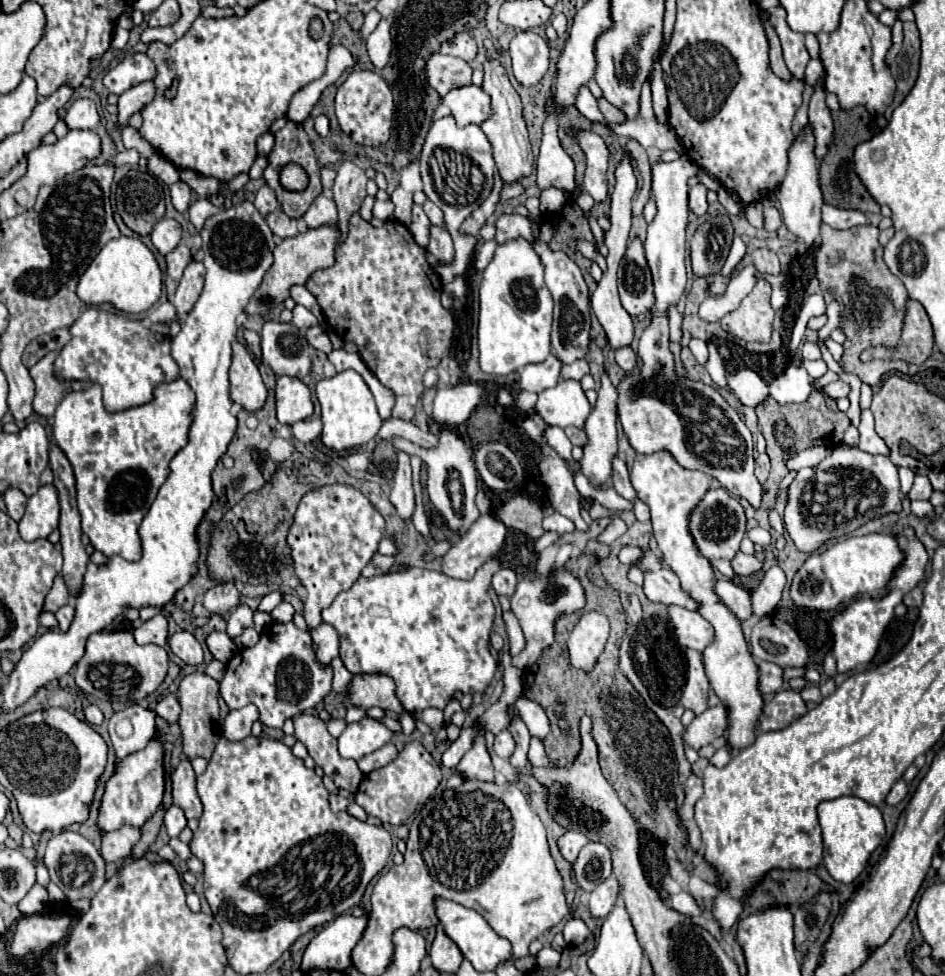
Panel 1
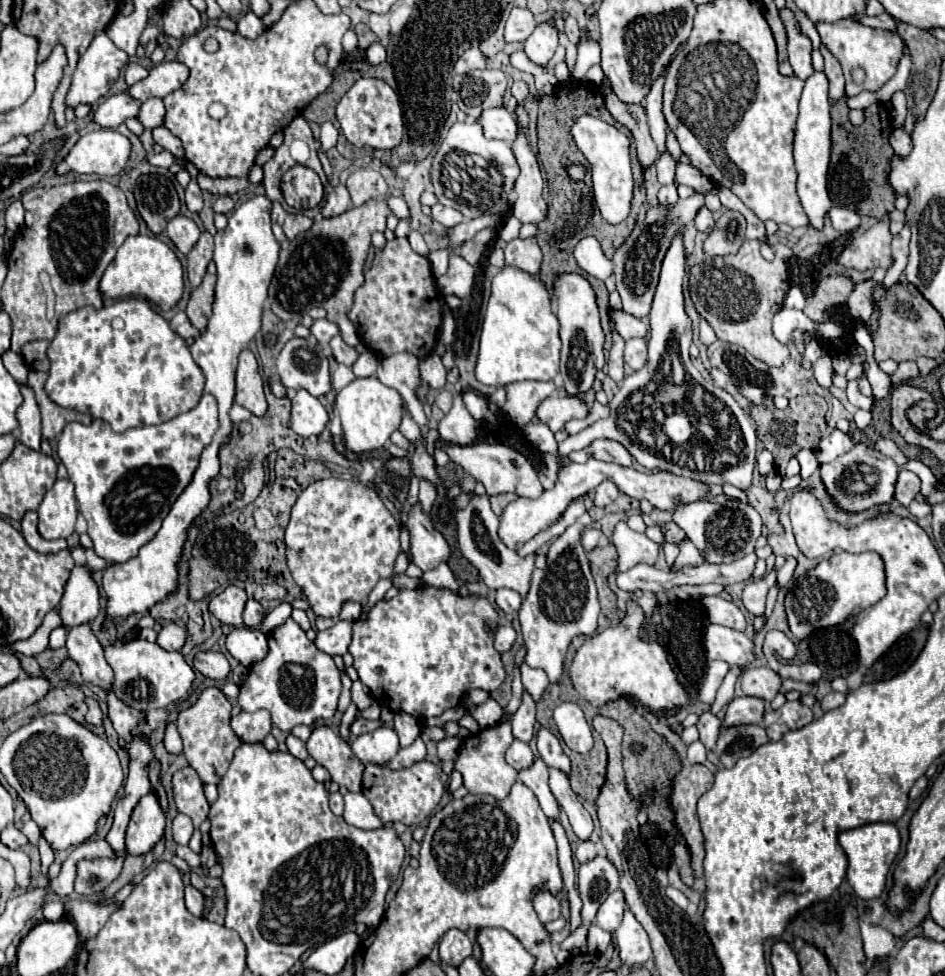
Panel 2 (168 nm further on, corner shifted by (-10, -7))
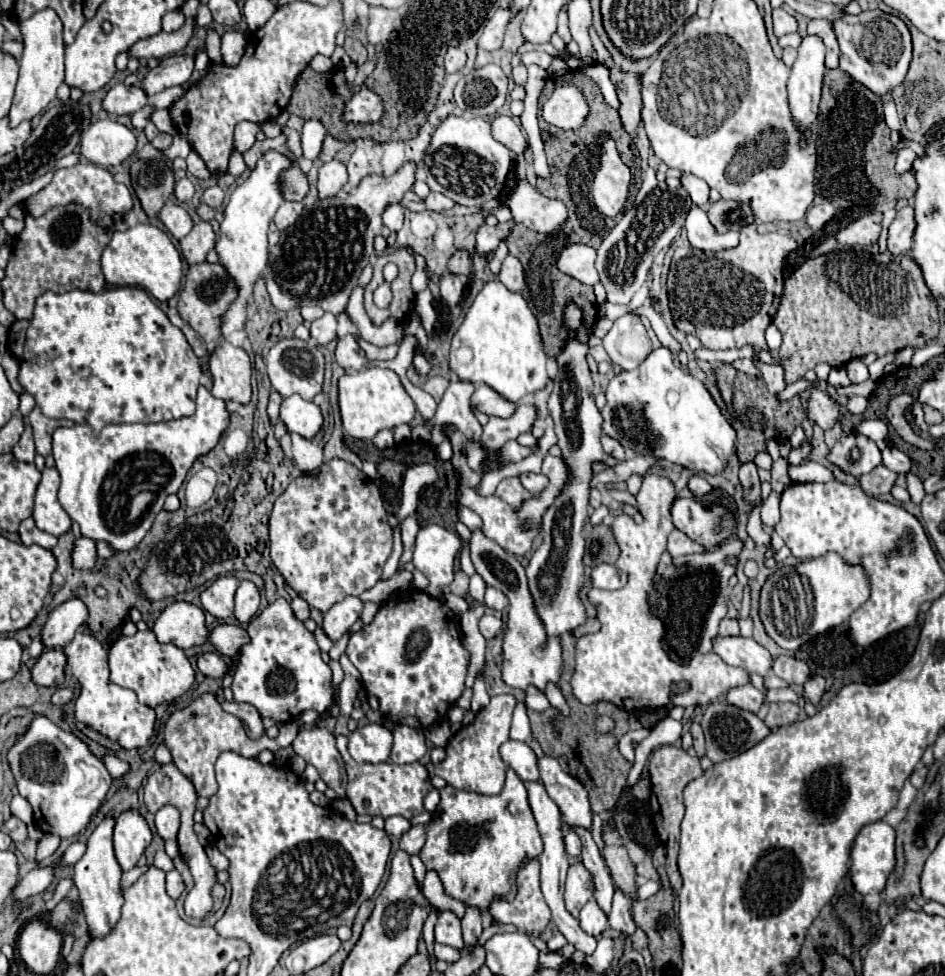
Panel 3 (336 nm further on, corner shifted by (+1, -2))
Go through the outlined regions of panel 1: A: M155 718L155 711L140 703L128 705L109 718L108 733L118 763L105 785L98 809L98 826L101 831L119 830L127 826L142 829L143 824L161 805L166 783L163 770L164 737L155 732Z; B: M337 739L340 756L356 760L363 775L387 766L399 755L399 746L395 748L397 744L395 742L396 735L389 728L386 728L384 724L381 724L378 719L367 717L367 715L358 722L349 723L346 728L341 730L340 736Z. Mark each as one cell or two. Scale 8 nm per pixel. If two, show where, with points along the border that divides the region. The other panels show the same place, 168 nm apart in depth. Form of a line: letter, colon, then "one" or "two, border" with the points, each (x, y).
A: two, border (156, 734), (143, 749), (135, 751), (117, 761)
B: two, border (394, 741), (385, 743), (375, 751), (363, 755), (357, 761)

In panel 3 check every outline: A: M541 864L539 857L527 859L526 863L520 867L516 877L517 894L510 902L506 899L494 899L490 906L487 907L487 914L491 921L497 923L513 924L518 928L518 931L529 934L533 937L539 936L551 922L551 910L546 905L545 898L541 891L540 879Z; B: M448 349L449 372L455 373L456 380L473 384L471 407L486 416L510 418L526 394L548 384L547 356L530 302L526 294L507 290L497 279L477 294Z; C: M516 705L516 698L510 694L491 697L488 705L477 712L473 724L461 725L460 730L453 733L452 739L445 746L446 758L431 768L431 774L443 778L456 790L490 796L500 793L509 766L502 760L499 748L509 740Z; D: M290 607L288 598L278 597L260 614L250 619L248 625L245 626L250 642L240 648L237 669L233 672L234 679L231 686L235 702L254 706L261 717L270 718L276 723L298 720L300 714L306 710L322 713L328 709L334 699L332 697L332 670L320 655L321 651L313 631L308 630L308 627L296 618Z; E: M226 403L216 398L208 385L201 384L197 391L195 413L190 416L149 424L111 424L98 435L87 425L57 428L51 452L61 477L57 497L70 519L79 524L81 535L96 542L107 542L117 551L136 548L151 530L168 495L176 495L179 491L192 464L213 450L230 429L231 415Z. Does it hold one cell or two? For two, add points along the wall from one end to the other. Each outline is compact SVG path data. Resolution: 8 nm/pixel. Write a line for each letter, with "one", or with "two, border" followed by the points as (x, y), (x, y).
A: one
B: two, border (473, 385), (476, 382), (485, 383), (500, 396), (516, 405)
C: one
D: one
E: one

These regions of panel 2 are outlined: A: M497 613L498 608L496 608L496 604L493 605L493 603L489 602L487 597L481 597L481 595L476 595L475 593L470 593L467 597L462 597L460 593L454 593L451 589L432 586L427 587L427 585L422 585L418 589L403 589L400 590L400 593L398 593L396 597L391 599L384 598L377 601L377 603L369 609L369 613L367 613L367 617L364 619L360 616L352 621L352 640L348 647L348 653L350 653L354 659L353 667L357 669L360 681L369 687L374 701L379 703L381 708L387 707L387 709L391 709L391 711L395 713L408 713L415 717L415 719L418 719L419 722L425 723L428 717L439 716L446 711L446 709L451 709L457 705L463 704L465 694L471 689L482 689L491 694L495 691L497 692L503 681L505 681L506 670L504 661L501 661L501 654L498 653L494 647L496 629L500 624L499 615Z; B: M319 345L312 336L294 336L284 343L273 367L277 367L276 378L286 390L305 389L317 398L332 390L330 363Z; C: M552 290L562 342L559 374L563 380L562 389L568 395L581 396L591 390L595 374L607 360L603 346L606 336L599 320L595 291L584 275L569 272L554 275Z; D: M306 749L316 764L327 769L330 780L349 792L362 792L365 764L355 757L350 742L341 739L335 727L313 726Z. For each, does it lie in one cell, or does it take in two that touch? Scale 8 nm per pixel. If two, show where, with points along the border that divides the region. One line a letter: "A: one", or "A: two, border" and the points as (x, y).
A: one
B: one
C: one
D: one

